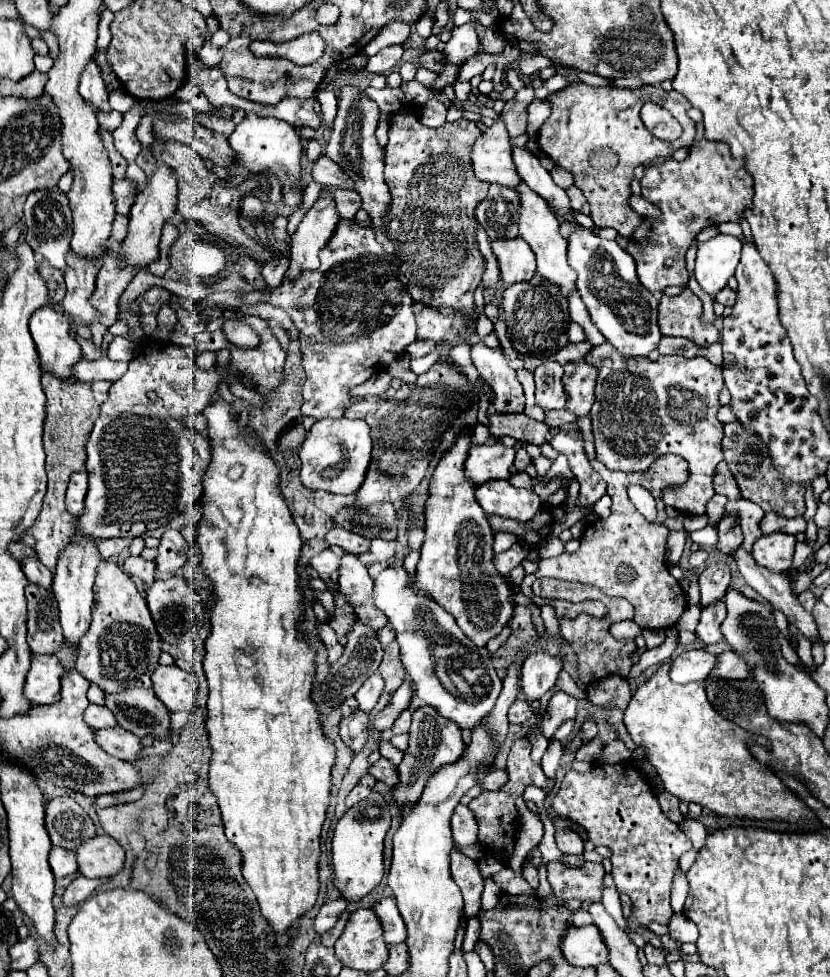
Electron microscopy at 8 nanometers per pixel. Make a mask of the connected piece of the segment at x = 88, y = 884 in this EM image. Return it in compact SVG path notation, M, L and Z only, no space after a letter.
M77 876L77 878L67 886L67 890L65 890L65 894L59 898L59 902L61 902L63 906L77 906L77 904L81 904L83 900L87 900L99 884L103 884L103 878L101 878L101 880L91 880L91 878Z

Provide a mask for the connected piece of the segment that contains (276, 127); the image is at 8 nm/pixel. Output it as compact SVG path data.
M247 114L241 124L229 136L229 144L235 150L235 162L225 170L231 176L227 180L231 186L239 186L247 178L255 178L259 174L275 174L283 186L283 206L297 210L303 204L303 192L299 188L301 182L301 158L305 154L301 146L301 138L289 122L281 122L277 118L261 118L257 114Z

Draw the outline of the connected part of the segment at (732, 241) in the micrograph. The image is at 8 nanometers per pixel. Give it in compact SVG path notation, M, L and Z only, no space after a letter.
M717 234L707 242L699 242L695 260L695 278L699 286L715 296L723 290L729 278L735 274L741 258L741 240L735 236Z

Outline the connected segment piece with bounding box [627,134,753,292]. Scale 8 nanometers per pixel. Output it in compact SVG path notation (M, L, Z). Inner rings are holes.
M701 134L695 138L695 142L689 148L689 158L683 162L665 162L661 166L647 166L645 178L641 180L641 196L655 202L661 208L661 218L645 218L645 224L639 226L633 236L629 238L627 252L635 258L637 264L637 276L639 282L649 290L649 292L663 292L667 286L687 286L689 272L683 262L685 250L695 242L695 236L699 234L701 228L707 226L717 226L721 222L737 222L743 216L743 210L749 206L753 198L753 180L751 176L743 170L741 160L733 158L729 152L729 146L725 142L709 142ZM669 258L677 258L673 264L665 264Z

